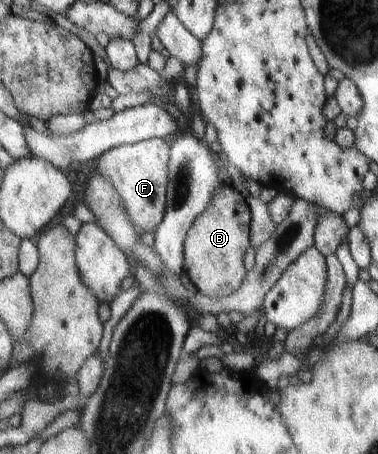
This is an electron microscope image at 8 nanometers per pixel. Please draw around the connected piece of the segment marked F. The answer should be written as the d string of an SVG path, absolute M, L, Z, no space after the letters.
M153 138L133 145L112 147L110 151L102 153L96 159L96 170L118 191L134 223L134 229L140 235L154 234L164 222L167 213L168 183L170 183L171 151L171 145L164 139Z

